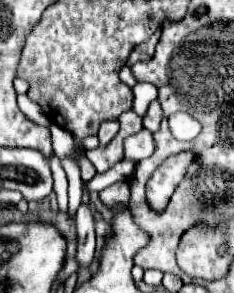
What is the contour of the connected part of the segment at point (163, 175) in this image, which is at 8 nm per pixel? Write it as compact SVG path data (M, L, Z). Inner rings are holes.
M191 151L177 153L167 161L163 161L163 165L153 173L153 177L147 183L147 201L155 211L165 209L173 191L181 183L181 177L185 177L193 161L195 161L195 155Z

